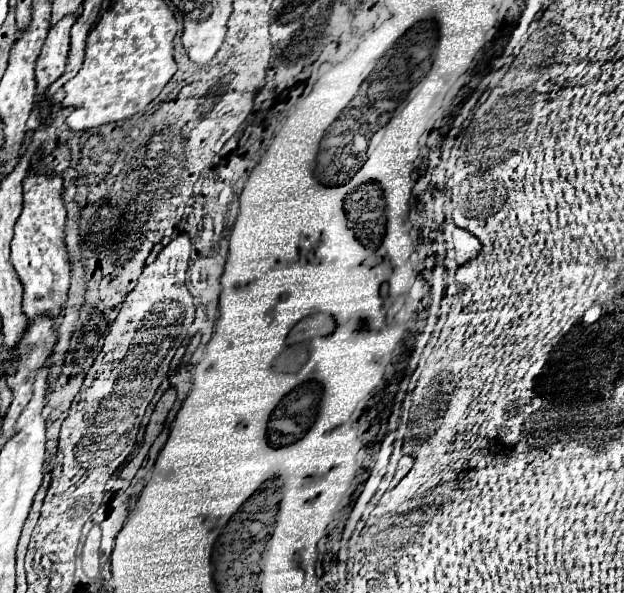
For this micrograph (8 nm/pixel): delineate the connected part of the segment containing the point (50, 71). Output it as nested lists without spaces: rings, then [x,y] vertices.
[[[63,16],[55,26],[49,28],[49,34],[45,38],[45,44],[41,48],[41,54],[35,62],[35,78],[37,78],[37,92],[39,92],[39,102],[43,92],[47,90],[49,84],[53,84],[63,68],[65,68],[65,60],[67,60],[67,50],[69,50],[69,30],[75,24],[75,16]]]

